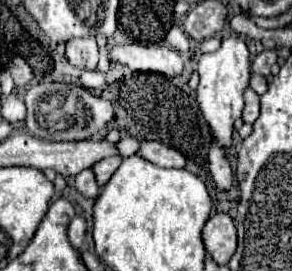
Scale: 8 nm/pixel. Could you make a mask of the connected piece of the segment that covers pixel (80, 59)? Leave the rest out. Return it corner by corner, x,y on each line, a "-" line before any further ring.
74,38
66,42
66,58
80,68
96,68
98,64
98,46
96,38

